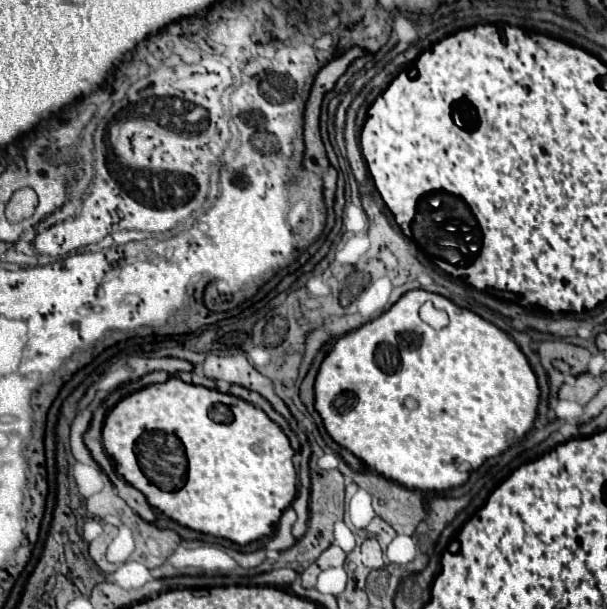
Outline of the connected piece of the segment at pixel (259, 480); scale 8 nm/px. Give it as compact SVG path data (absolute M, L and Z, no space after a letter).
M169 377L165 383L149 385L149 387L129 395L129 397L125 397L123 401L119 401L115 405L115 409L109 413L109 417L105 419L103 445L107 449L107 455L113 459L117 473L129 485L139 489L153 509L161 511L163 515L171 517L173 521L181 523L183 527L189 527L189 529L205 533L205 535L221 537L221 539L227 539L231 543L237 543L237 545L247 545L251 541L257 541L261 537L269 537L271 533L275 533L281 513L291 505L291 501L297 495L297 471L295 471L295 465L293 465L295 451L289 445L289 439L281 431L281 427L277 423L273 423L259 407L255 407L255 405L251 405L251 403L239 399L239 397L233 397L229 393L221 393L217 389L189 385L189 383L183 383L179 377Z

